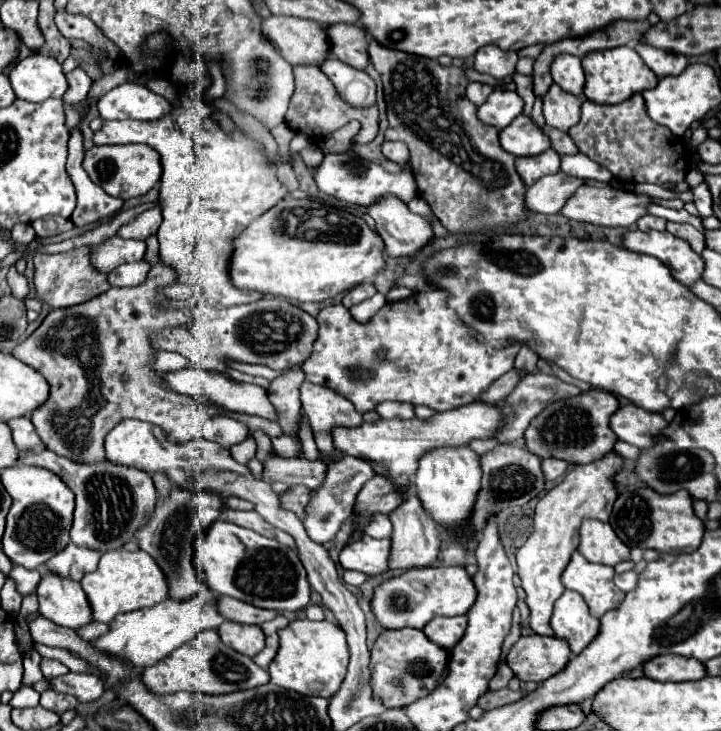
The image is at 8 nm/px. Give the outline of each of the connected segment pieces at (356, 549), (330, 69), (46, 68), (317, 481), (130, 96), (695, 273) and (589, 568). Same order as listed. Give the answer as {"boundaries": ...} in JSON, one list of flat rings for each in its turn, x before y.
{"boundaries":[[[362,536,358,542,344,546,340,552,340,566,344,570,358,570,366,576,376,576,388,568,390,540,376,540]],[[336,58,324,60,320,70,332,80,344,100,356,100,360,106,376,104,376,84,366,72,356,70]],[[40,52,20,60,8,74,12,90,20,100,42,102,48,98,62,98,68,88,62,66,52,56]],[[272,456,264,462,264,472,262,472,262,480,266,480,268,484,272,482,284,482,284,484,302,484,310,490,318,488,324,480,324,472,326,472,326,464,322,460,306,460,306,458,278,458]],[[124,82,100,96,104,120,158,120,170,112,170,102,142,84]],[[628,230,622,234,622,246,658,258,664,266,670,268,674,278,686,286,700,280,704,270,702,258,682,240,670,236,668,232,642,232,642,230]],[[574,552,562,574,562,584,584,598,594,618,602,618,608,610,618,608,624,598,624,592,614,586,612,578,614,568,588,562,580,552]]]}

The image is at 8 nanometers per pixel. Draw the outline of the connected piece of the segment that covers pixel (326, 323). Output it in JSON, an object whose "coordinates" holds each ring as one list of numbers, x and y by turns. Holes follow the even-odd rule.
{"coordinates":[[442,290,416,292,406,300,388,302,366,324,356,322,350,310,344,308,342,304,322,308,316,320,318,320,318,338,314,342,312,354,302,364,302,370,306,372,306,380,336,390,338,394,348,398,360,414,374,410,376,404,380,404,382,400,410,402,414,406,424,404,438,412,446,412,446,410,454,410,458,406,470,404,496,378,512,370,514,356,520,350,518,344,498,350,498,348,486,346,484,342,478,342,474,338,474,332,458,320,454,310,448,308,446,294],[354,370,366,370,370,372,370,378,356,380]]}

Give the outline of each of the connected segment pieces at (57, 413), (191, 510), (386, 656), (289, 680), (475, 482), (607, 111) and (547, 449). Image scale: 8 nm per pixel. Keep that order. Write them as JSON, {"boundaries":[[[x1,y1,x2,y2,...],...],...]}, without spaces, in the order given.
{"boundaries":[[[158,260,142,286,110,288,108,292,84,304,52,310,44,318,40,328,12,352,18,360,38,370,50,384,48,402,32,412,32,424,36,426,36,432,44,440,48,450,58,456,70,458,72,462,104,462,104,438,124,418,158,424,168,432,168,438,174,444,184,444,202,436,202,424,208,416,200,410,198,402,190,396,180,396,162,388,158,378,154,378,154,370,150,366,152,354,156,352,150,344,154,330,166,326,182,326,188,320,188,314,184,314,184,310,162,308,166,296,160,294,160,288,168,284,174,284,174,270,162,266,162,260]],[[174,486,172,494,168,498,160,498,156,504,156,510,152,512,148,524,136,532,138,546,152,554,152,558,158,562,162,572,168,578,170,584,170,598,174,600,186,600,192,596,202,598,214,598,214,594,202,584,198,566,194,562,194,538,200,530,206,530,214,520,220,518,224,502,216,494,190,494,188,490,180,490]],[[386,630,378,636,372,648,370,684,374,694,380,696,386,706,400,708,430,694,430,690,434,690,442,682,446,670,448,650,442,650,438,644,430,642,426,634,422,634,422,630]],[[308,618,294,620,280,630,280,650,268,668,270,682,298,694,330,698,346,676,348,658,350,654,346,646,346,634,338,624,332,624,328,620,312,622]],[[448,446,448,448,434,448,422,454,420,466,414,478,416,496,420,498,424,510,440,524,454,532,464,534,468,530,468,518,472,514,472,506,476,502,480,490,480,458,470,446]],[[634,94,622,104,596,104,590,100,582,102,582,116,576,126,568,130,582,154,608,168,616,180,634,184,676,184,678,192,690,190,686,174,690,168,692,154,684,140,670,134,664,126,658,126,646,114,642,94]],[[596,388,572,398,552,402,526,428,526,450,538,454,540,458,560,458,568,464,590,464,608,454,616,442,616,434,608,426,608,420,616,410,616,396]]]}

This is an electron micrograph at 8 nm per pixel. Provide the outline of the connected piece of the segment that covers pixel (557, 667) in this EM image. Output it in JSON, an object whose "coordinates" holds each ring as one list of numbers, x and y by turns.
{"coordinates":[[528,634,508,650,506,664,522,682,544,682,558,674,570,658,568,642,554,636]]}

